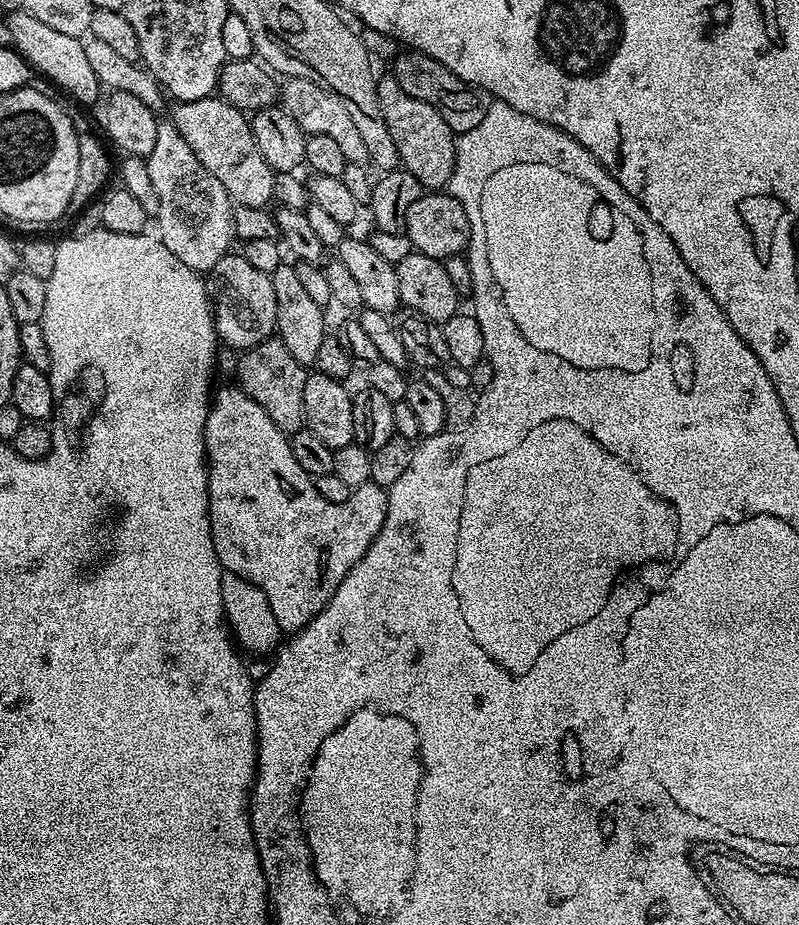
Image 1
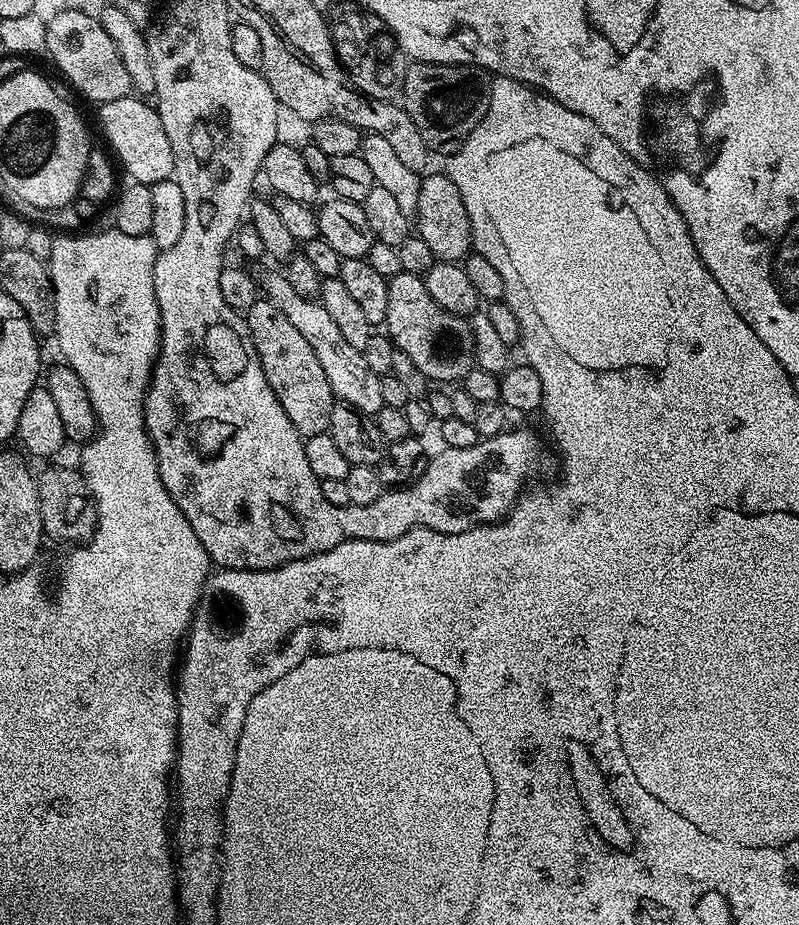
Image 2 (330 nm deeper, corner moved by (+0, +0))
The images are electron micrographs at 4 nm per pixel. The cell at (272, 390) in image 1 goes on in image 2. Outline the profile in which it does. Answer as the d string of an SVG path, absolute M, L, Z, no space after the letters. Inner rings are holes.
M266 298L258 299L246 313L248 333L254 342L254 350L258 354L258 362L262 362L262 374L266 374L266 382L270 382L270 390L274 390L274 398L286 410L286 418L295 426L301 437L328 431L330 414L337 404L332 393L330 382L326 382L326 373L314 355L310 342L287 319L278 306L271 304Z

